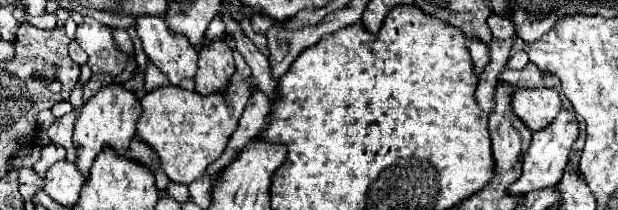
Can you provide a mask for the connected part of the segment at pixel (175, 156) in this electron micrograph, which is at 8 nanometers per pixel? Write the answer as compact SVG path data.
M253 78L235 82L223 92L213 96L201 96L195 90L183 90L179 86L159 86L141 98L141 116L137 120L137 136L145 140L161 158L161 166L171 182L189 184L205 176L207 168L223 154L231 134L237 128L237 120L249 98L249 88L257 86Z

